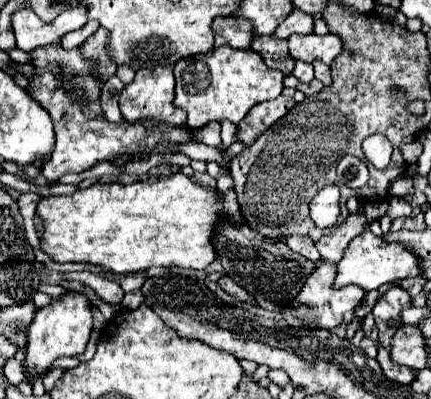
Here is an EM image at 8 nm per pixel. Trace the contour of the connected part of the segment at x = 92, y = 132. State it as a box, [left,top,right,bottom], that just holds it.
[27,40,189,180]

